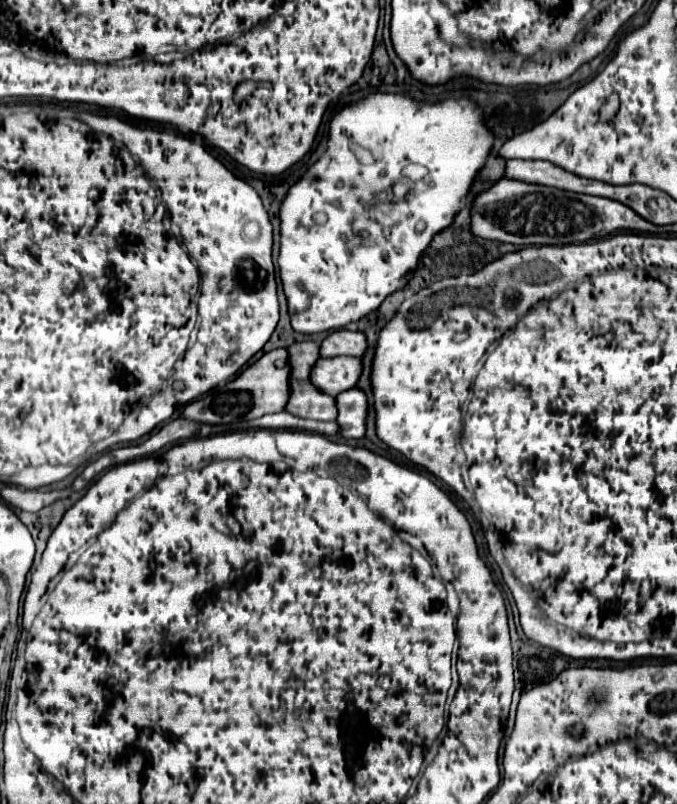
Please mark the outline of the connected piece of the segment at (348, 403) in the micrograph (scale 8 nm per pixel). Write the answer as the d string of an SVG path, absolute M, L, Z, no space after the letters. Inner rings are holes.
M350 388L336 396L338 400L338 424L342 438L362 438L366 434L368 398L360 388Z

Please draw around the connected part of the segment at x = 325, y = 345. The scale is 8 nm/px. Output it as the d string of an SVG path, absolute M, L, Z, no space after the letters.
M336 330L330 332L322 342L322 356L364 356L368 350L368 340L362 332Z

